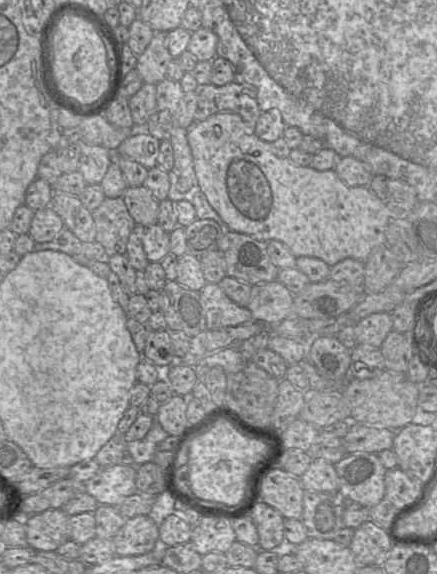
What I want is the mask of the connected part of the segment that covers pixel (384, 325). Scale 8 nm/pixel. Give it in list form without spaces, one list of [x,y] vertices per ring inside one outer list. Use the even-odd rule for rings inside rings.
[[[387,312],[373,313],[355,324],[358,345],[380,348],[393,329],[392,314]]]

